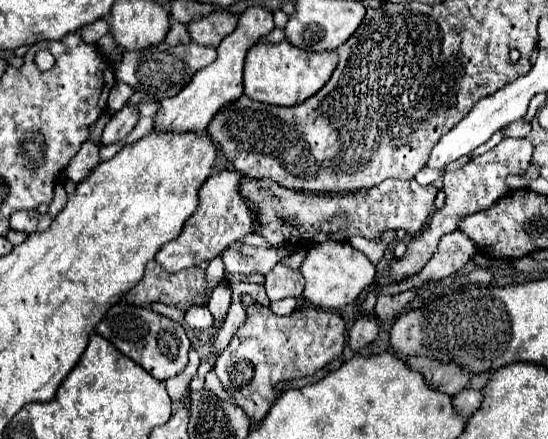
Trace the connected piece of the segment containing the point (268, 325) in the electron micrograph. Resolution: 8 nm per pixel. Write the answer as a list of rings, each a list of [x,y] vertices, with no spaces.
[[[255,303],[253,307],[247,309],[247,321],[237,329],[231,343],[217,357],[215,373],[223,389],[235,399],[235,405],[241,407],[253,423],[261,423],[277,399],[275,391],[277,383],[311,377],[319,373],[329,361],[341,357],[343,349],[345,349],[345,321],[337,313],[323,309],[297,309],[287,317],[279,317],[269,307]]]

